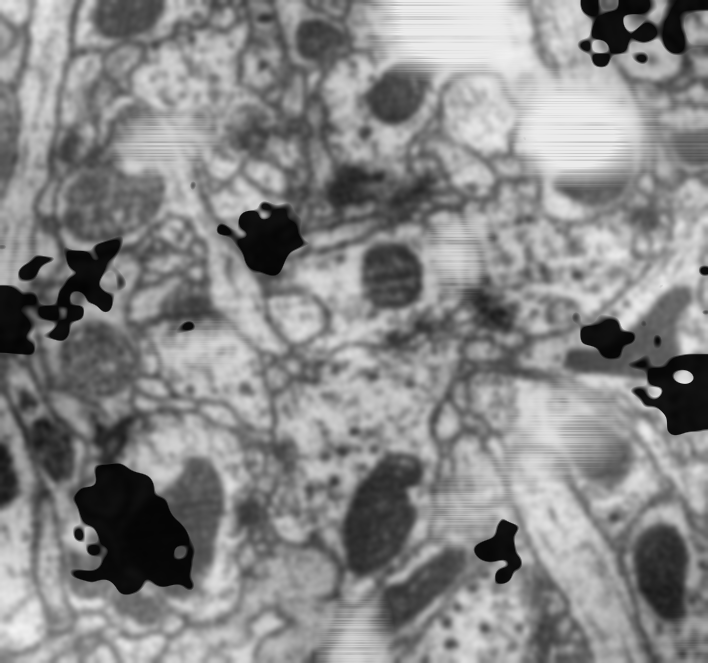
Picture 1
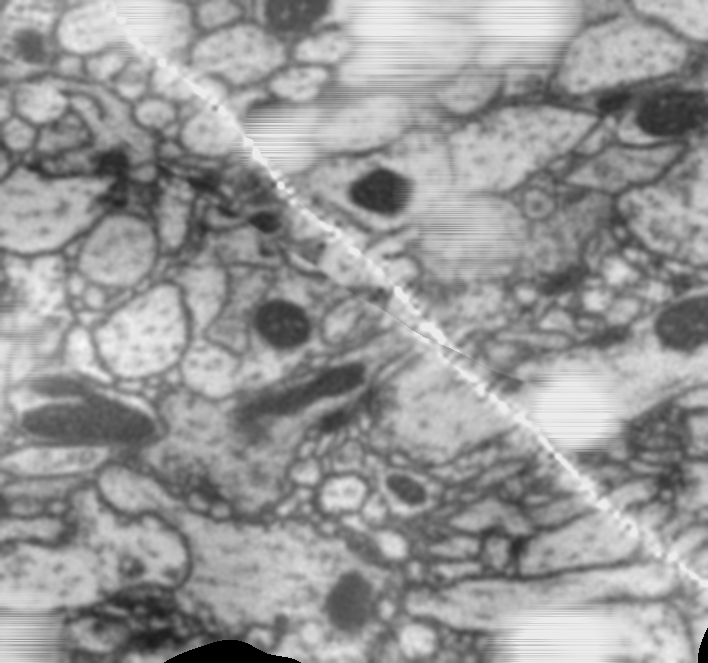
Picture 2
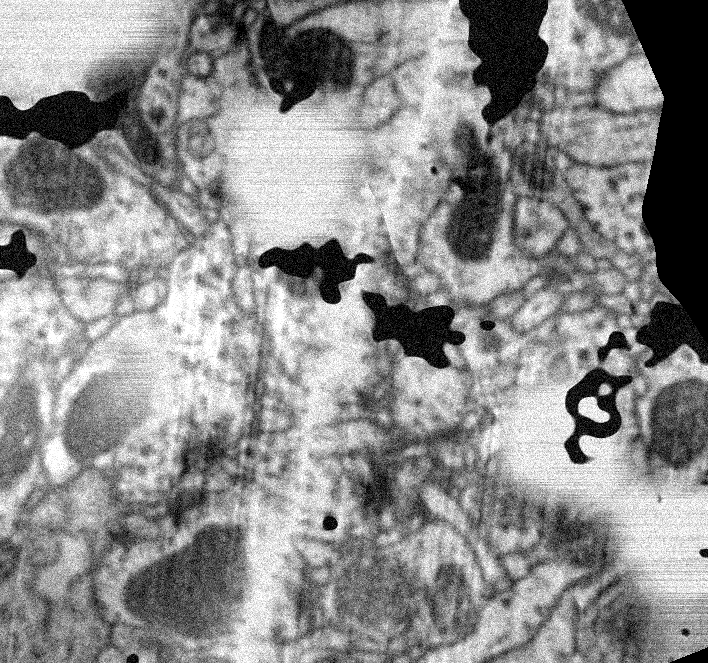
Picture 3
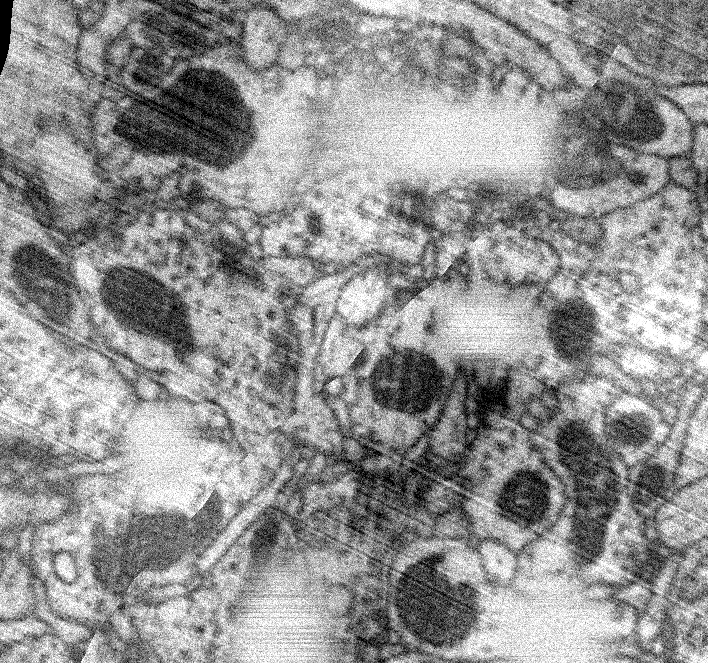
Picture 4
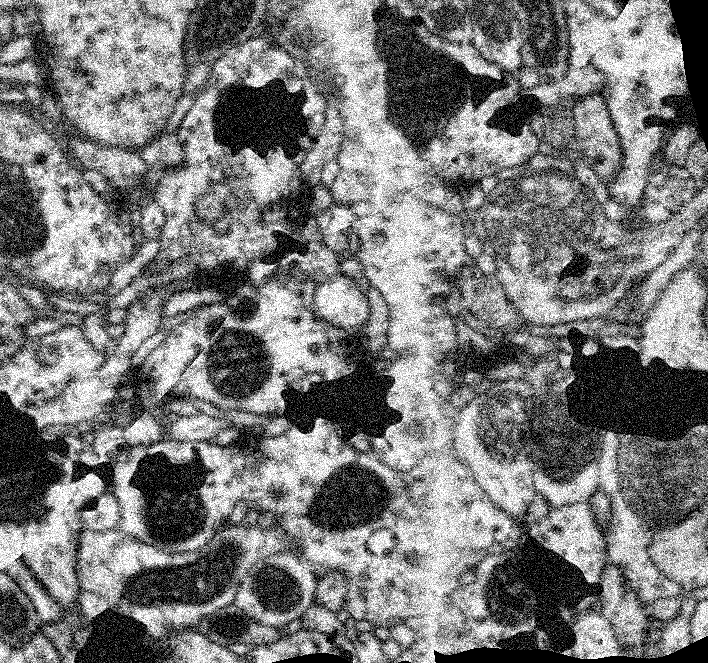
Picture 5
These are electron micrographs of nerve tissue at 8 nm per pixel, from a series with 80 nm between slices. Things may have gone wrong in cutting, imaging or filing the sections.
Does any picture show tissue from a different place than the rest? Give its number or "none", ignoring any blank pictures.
2

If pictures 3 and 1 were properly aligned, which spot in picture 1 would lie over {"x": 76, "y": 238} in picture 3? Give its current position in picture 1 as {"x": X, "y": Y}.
{"x": 535, "y": 462}

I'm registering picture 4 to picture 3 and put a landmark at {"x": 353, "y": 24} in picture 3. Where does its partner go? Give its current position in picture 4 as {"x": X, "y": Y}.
{"x": 488, "y": 641}

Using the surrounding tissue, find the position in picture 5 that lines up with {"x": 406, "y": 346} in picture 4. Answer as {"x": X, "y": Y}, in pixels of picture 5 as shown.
{"x": 272, "y": 349}

